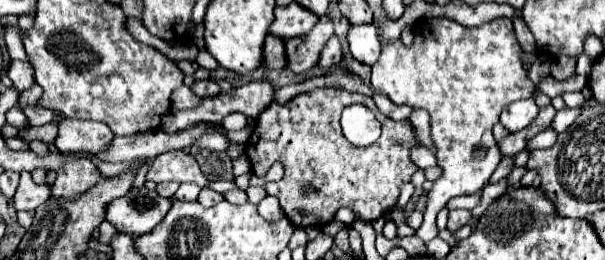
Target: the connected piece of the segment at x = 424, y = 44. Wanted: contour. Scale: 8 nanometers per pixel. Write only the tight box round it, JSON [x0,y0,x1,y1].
[371,17,535,243]

